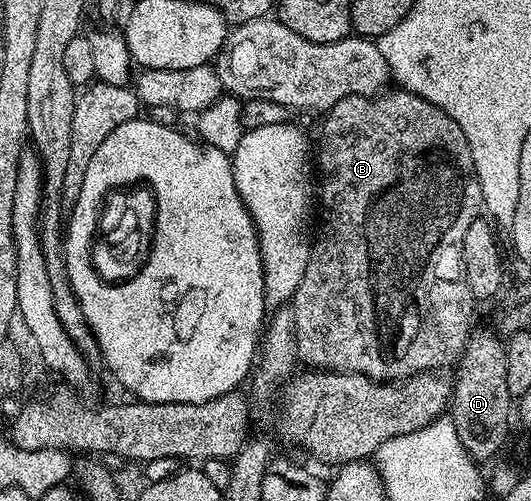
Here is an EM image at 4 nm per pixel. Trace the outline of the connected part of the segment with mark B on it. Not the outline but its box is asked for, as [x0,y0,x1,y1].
[290,89,484,383]

